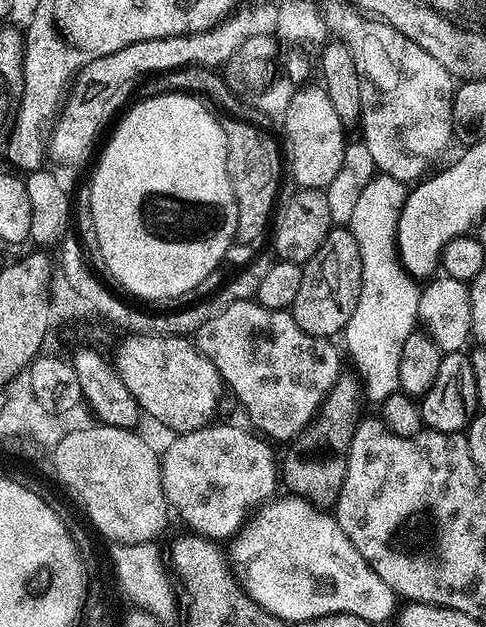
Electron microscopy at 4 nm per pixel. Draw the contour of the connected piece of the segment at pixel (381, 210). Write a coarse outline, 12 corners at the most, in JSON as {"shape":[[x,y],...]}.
{"shape":[[375,175],[347,225],[361,289],[343,333],[366,401],[400,389],[419,324],[397,254],[407,188]]}

